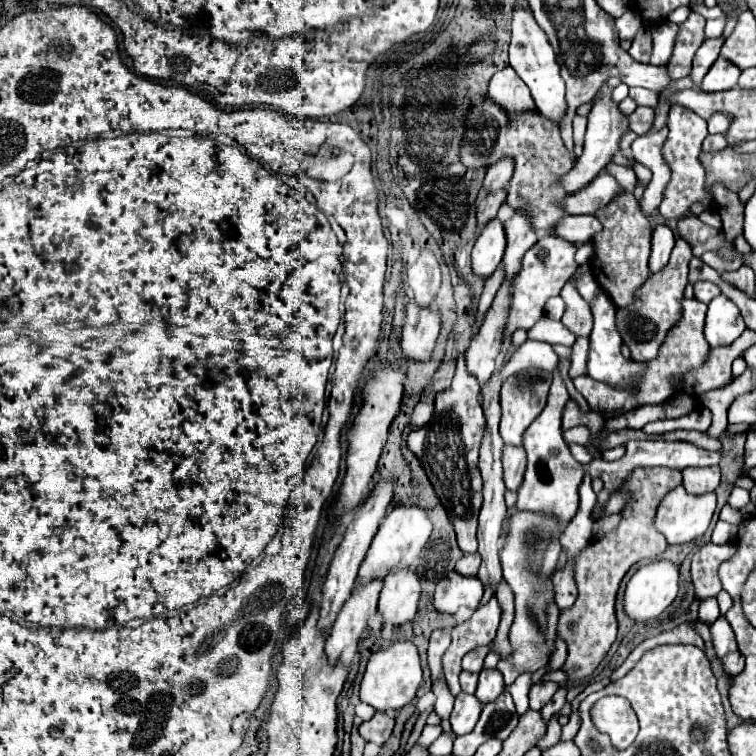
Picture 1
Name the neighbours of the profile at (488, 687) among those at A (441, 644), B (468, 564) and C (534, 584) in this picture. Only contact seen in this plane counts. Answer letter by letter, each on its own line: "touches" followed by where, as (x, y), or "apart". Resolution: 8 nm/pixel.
A: apart
B: apart
C: touches (502, 676)

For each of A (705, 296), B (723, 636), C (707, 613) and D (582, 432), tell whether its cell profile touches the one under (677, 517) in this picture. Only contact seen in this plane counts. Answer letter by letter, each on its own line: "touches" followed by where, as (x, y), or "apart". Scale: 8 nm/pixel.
A: apart
B: apart
C: apart
D: apart

